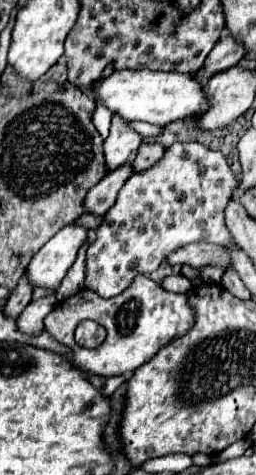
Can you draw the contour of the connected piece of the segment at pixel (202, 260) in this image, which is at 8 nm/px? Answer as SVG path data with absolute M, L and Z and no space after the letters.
M207 242L181 246L179 250L175 250L167 256L167 262L171 266L189 264L193 268L199 268L199 266L207 266L207 264L223 264L225 270L231 268L229 254L223 248L215 248L215 244L207 244Z

